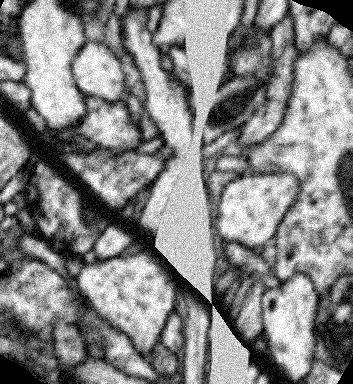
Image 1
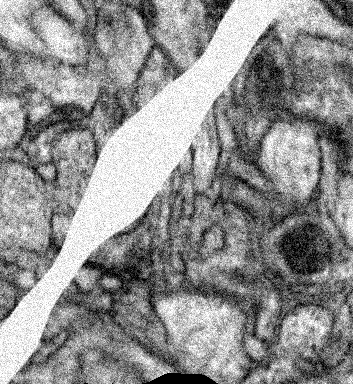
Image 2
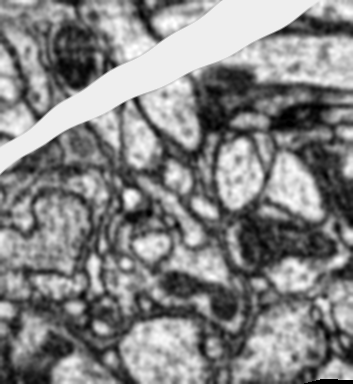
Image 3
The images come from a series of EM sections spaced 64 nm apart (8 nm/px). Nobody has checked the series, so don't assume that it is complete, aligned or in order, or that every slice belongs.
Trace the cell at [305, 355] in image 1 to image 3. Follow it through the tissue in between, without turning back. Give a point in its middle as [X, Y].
[291, 183]

